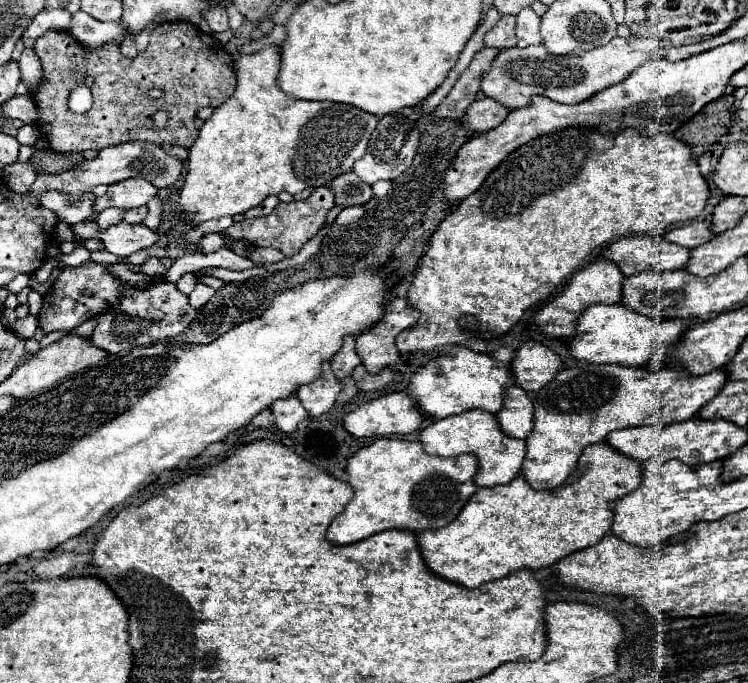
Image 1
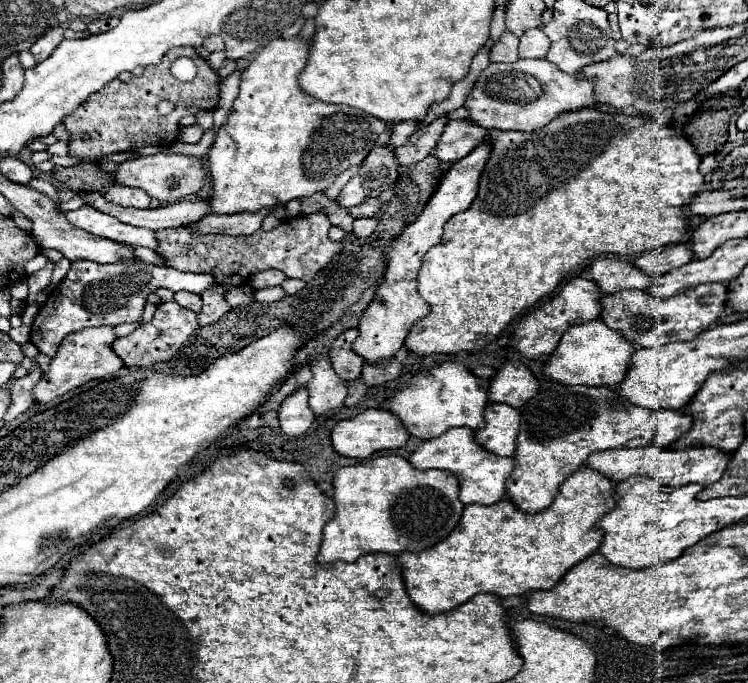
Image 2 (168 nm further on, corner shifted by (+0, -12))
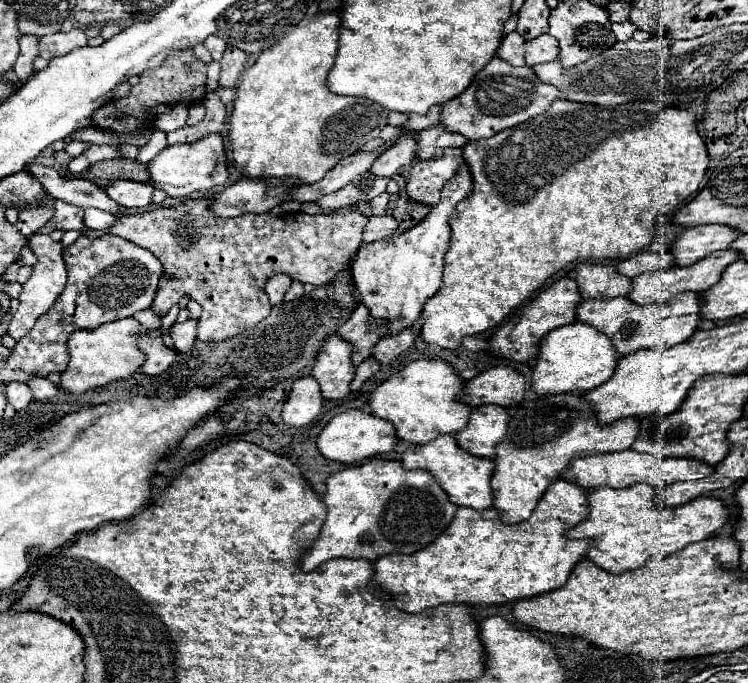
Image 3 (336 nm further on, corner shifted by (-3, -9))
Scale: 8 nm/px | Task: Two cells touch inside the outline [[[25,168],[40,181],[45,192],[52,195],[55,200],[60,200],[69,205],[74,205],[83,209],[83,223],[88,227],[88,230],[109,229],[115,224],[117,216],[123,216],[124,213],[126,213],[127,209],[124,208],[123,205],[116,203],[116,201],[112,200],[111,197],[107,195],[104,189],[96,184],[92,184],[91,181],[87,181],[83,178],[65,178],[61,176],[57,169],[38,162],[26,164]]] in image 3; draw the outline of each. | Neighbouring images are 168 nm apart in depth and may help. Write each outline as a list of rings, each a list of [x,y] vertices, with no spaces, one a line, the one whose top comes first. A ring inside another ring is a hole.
[[[33,162],[26,164],[25,168],[34,175],[46,193],[52,195],[55,200],[66,202],[83,210],[88,208],[101,209],[112,213],[113,216],[123,216],[126,208],[119,205],[107,195],[106,191],[91,181],[83,178],[65,178],[57,169]]]
[[[88,208],[84,210],[83,223],[90,229],[109,229],[115,224],[117,216],[112,213],[101,211],[101,209]]]

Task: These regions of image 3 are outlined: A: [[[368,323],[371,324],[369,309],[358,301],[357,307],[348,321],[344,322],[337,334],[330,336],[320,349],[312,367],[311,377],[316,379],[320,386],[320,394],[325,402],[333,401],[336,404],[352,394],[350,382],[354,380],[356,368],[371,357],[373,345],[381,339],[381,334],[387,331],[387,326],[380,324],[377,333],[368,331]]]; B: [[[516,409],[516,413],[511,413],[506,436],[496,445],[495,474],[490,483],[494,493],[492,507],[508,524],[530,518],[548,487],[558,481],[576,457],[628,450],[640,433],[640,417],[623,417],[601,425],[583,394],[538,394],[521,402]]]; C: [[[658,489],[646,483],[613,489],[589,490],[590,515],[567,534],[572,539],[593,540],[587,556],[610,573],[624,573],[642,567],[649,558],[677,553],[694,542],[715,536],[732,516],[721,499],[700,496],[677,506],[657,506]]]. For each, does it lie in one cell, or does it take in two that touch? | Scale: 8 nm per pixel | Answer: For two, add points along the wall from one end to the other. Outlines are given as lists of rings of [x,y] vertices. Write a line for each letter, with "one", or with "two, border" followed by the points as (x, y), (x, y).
A: two, border (336, 334), (351, 346), (350, 360), (355, 368)
B: one
C: one

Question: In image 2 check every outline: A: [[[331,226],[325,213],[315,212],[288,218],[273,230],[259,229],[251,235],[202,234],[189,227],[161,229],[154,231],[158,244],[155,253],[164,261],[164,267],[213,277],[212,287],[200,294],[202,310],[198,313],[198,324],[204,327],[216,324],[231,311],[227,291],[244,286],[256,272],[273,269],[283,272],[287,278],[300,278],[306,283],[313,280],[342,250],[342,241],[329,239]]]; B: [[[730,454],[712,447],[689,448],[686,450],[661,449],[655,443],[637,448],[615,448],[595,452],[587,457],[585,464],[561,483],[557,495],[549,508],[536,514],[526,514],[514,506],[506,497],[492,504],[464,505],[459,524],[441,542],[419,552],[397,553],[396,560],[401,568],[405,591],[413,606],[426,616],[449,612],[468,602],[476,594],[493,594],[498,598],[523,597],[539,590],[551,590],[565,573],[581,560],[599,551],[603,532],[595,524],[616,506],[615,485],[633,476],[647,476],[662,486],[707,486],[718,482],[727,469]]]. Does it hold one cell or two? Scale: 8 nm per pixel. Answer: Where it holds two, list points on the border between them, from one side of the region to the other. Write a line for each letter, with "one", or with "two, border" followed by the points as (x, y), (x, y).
A: one
B: two, border (584, 465), (604, 474), (615, 484)

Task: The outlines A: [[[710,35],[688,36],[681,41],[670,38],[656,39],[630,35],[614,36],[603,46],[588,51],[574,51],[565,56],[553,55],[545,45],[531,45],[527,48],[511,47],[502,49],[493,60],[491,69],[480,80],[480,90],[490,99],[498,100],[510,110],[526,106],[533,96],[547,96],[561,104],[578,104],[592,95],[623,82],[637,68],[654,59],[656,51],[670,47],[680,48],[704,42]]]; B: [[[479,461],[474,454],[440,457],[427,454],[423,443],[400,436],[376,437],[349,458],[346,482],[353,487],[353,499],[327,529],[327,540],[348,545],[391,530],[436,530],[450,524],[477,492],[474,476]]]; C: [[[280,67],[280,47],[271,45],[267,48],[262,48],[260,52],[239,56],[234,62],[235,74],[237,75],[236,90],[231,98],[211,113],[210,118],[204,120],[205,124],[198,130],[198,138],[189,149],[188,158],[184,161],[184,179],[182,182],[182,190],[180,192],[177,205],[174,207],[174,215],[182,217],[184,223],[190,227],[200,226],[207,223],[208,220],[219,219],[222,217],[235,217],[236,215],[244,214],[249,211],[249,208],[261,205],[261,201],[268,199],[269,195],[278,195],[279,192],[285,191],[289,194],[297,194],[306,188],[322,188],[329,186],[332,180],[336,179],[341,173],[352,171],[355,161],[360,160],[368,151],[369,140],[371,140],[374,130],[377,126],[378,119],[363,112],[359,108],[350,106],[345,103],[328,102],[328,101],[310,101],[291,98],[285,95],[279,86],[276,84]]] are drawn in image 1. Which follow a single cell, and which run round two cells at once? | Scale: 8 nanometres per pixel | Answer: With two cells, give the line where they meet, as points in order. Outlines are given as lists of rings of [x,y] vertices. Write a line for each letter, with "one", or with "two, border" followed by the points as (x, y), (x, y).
A: one
B: one
C: one

